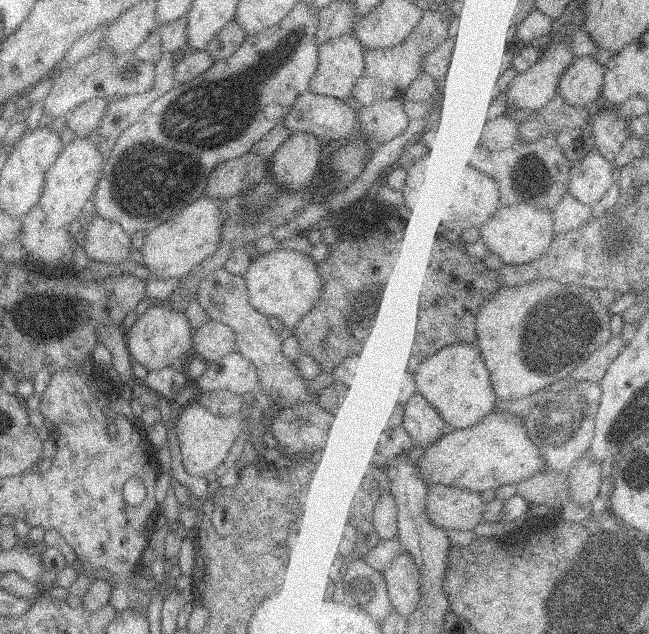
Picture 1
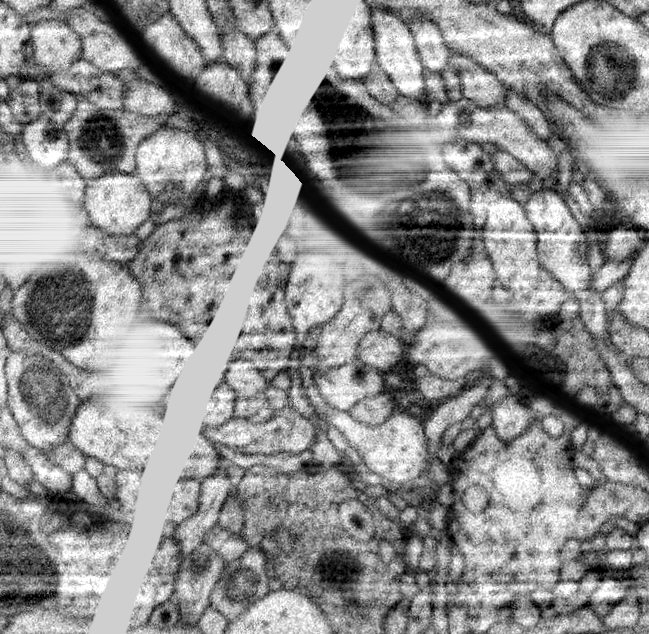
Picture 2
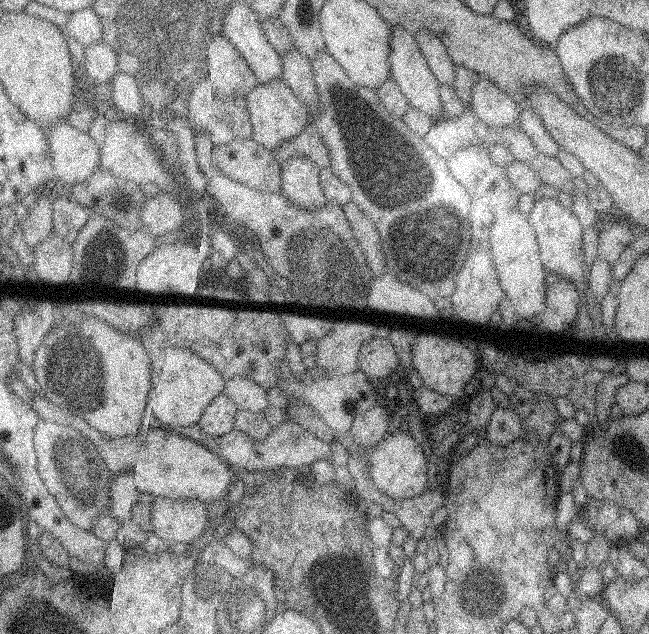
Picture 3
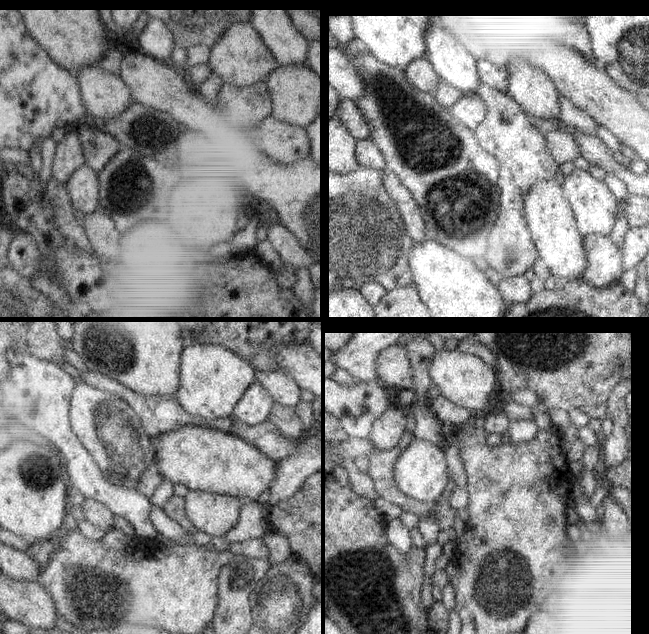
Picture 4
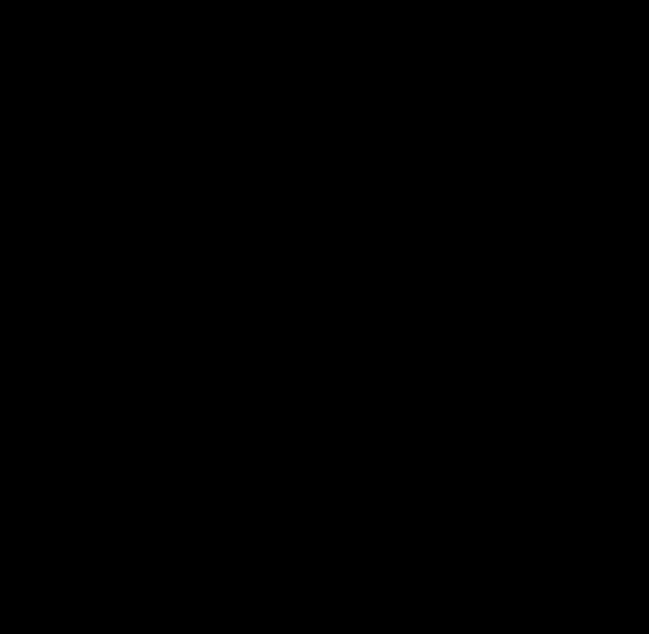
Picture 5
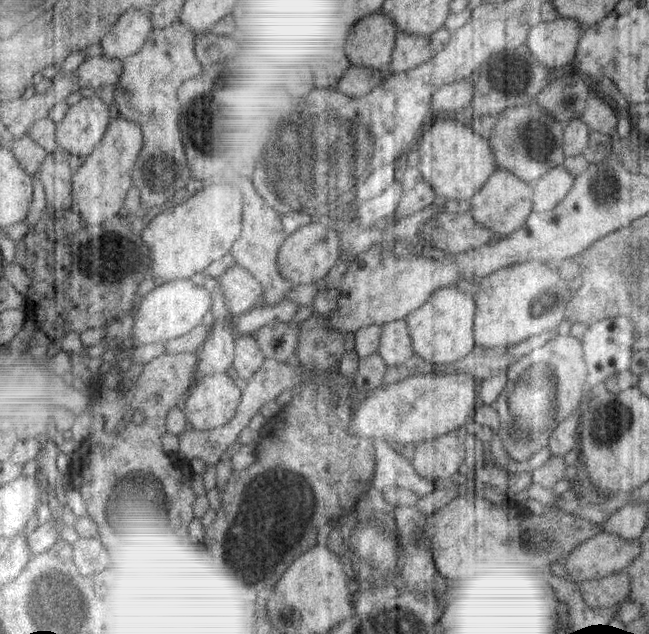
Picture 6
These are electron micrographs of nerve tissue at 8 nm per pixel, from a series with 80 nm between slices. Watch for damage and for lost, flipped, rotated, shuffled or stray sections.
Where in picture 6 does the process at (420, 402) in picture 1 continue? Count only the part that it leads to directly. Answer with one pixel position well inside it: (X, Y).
(395, 342)

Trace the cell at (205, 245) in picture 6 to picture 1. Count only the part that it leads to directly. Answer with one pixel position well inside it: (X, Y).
(175, 248)

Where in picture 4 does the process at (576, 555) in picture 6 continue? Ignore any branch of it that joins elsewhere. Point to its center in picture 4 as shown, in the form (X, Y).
(24, 602)

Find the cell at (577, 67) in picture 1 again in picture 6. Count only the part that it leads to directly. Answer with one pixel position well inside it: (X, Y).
(554, 42)

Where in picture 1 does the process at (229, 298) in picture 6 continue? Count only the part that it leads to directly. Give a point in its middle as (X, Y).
(213, 340)

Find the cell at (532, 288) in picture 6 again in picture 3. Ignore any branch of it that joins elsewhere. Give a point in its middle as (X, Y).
(106, 378)

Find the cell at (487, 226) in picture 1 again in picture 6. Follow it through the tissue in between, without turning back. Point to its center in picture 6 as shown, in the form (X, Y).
(504, 204)

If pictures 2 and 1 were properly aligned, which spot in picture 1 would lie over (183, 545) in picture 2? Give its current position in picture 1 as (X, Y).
(431, 555)

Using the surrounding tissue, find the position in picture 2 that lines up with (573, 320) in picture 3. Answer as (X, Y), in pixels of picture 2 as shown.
(569, 309)

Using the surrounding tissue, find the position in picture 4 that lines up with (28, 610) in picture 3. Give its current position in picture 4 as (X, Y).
(67, 565)

